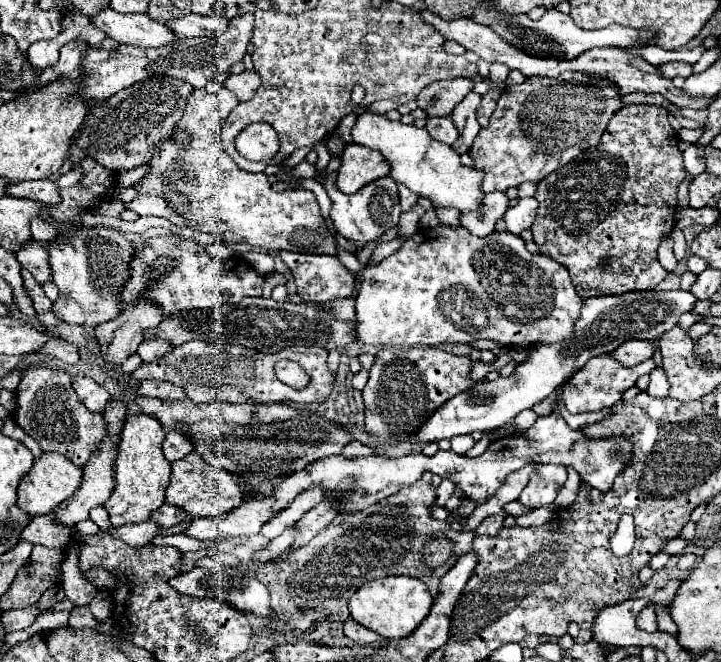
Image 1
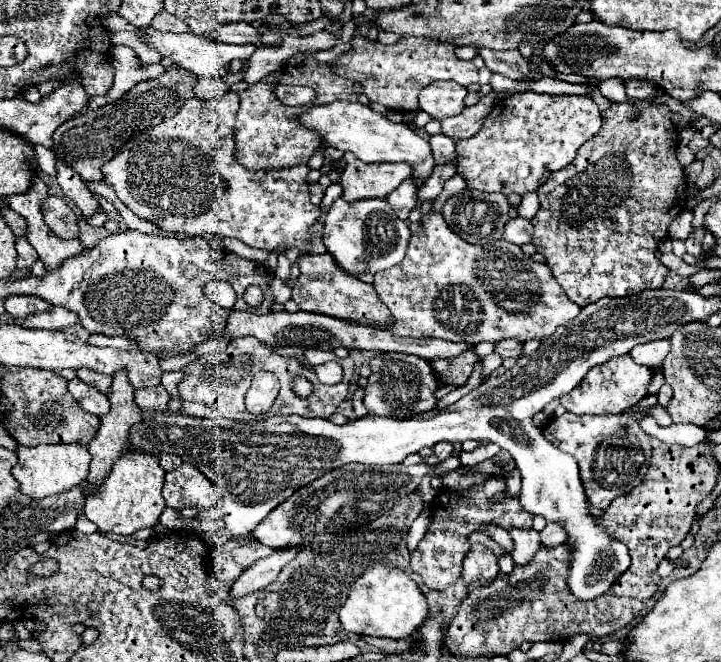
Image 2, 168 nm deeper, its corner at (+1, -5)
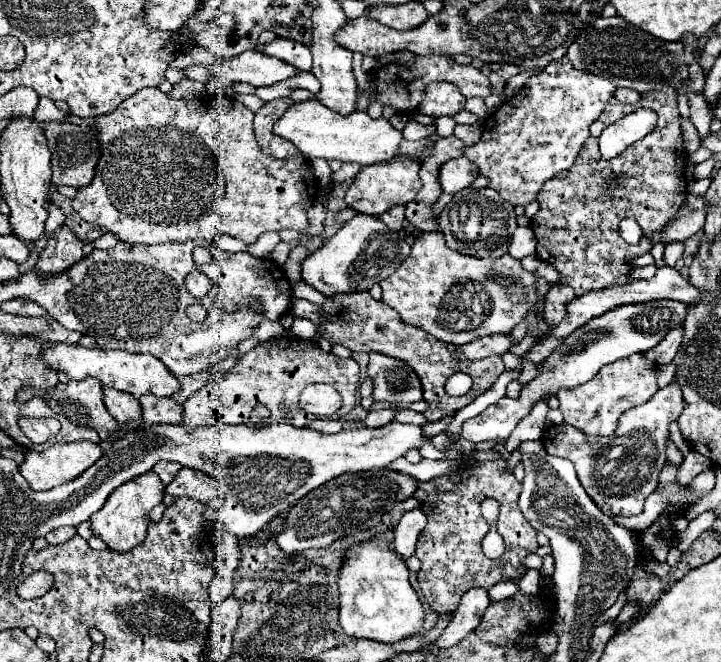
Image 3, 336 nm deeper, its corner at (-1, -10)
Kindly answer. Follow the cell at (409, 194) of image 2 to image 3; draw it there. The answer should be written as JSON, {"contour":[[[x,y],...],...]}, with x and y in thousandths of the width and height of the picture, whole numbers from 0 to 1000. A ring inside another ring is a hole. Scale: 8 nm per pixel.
{"contour":[[[559,310],[542,313],[542,319],[534,319],[531,325],[526,325],[526,331],[528,331],[540,346],[556,349],[559,334],[562,334],[562,313],[559,313]]]}

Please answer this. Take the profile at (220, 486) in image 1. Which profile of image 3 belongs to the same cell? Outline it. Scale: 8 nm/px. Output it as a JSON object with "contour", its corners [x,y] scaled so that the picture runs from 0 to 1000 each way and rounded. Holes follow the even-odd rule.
{"contour":[[[254,705],[237,733],[229,736],[229,742],[240,751],[265,751],[265,754],[273,754],[273,757],[282,757],[282,760],[290,760],[298,745],[301,745],[301,730],[298,724],[293,724],[290,718],[282,718],[270,708],[262,708],[262,705]]]}

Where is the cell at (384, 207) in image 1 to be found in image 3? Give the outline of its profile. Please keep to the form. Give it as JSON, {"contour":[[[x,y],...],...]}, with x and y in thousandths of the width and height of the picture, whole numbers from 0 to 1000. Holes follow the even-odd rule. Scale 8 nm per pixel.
{"contour":[[[498,322],[487,334],[481,334],[437,382],[423,388],[423,394],[417,397],[417,424],[440,437],[451,449],[512,440],[520,427],[537,421],[567,382],[570,373],[567,367],[559,367],[559,352],[537,346],[523,328]]]}

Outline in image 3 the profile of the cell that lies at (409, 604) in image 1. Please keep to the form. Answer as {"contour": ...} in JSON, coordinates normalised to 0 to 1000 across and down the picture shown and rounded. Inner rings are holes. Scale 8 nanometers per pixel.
{"contour":[[[534,808],[515,811],[476,835],[467,884],[470,944],[484,962],[551,971],[584,953],[589,926],[576,890],[567,881],[567,860],[562,847],[548,838]]]}

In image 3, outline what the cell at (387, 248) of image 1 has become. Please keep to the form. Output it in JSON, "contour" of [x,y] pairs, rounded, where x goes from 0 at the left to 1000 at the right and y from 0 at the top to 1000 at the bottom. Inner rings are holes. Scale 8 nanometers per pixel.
{"contour":[[[648,237],[626,240],[620,243],[609,258],[609,276],[614,282],[614,292],[637,292],[645,282],[653,282],[664,258],[659,258],[659,249]]]}

